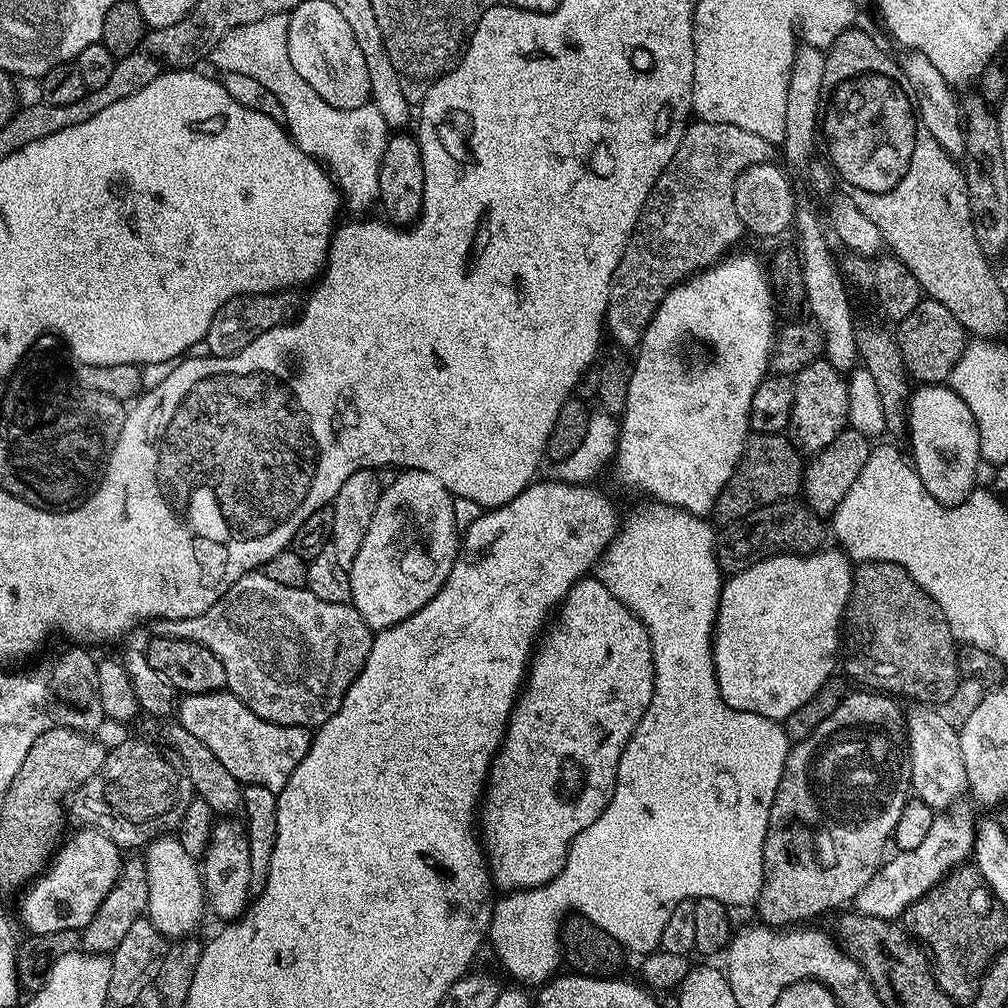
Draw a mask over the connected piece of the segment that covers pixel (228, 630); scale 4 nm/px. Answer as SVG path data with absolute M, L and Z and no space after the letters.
M263 571L247 572L210 610L194 618L157 620L151 625L153 637L166 636L175 640L198 642L222 662L226 670L226 688L254 710L258 718L282 726L302 726L315 730L325 724L342 706L346 690L358 678L372 649L373 629L351 603L322 602L307 587L282 586L264 575Z

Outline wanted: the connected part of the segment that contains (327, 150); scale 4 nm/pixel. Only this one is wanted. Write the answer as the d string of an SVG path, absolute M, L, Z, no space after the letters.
M274 14L258 22L246 22L246 26L229 28L212 52L210 63L220 68L221 73L246 74L246 78L255 78L278 98L282 120L292 141L307 156L315 156L327 166L346 201L347 211L349 208L352 212L360 212L377 203L380 195L378 170L382 150L386 150L390 135L389 126L378 106L371 102L357 108L330 106L330 102L323 100L314 86L294 70L288 49L287 15Z

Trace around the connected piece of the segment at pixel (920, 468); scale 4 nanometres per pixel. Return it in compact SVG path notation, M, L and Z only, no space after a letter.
M947 386L917 387L907 402L906 432L912 435L910 460L918 478L922 478L922 486L926 486L928 493L947 508L966 502L977 487L976 471L982 467L978 426L974 422L974 414L970 414L970 406L966 406L966 402L962 402L962 398L958 398L958 394Z

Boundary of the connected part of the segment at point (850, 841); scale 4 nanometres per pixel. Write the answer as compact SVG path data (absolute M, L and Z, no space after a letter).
M856 690L849 691L845 695L844 701L816 727L806 739L791 745L788 757L784 763L784 773L778 782L776 797L770 810L768 819L768 837L764 840L764 881L760 896L755 902L755 911L760 911L760 916L765 925L777 926L776 924L796 924L806 922L810 916L816 916L819 912L826 912L838 904L853 901L860 891L874 878L874 874L884 863L886 851L884 847L889 847L892 839L894 826L898 826L898 818L902 815L902 806L910 799L910 773L908 771L908 746L906 743L906 720L900 708L891 695L881 694L876 690Z

